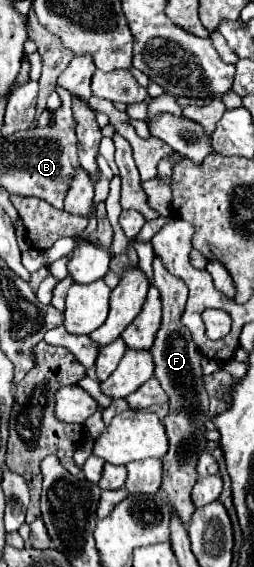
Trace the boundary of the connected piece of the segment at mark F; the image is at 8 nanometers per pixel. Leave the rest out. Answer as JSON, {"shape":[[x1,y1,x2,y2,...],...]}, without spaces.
{"shape":[[154,254,152,268,154,268,154,286,162,294,162,326,160,326,154,346,152,346,152,356,154,356,154,364,156,364,154,378,160,382,160,386,168,394,168,404,170,404,168,416,164,418,170,450,162,458,164,476,162,476,162,484,160,484,158,492,166,494,166,500,168,500,168,506,172,508,172,512,178,512,178,518,182,520,182,524,188,526,190,516,196,510,196,506,192,502,192,488,198,480,196,462,208,444,206,426,204,426,204,422,208,418,208,392,204,388,204,374,202,374,202,366,200,366,202,354,198,352,188,328,184,328,180,322,184,304,186,304,186,296,188,296,186,284,182,284,182,280,178,280,178,276,170,276,170,272,166,272,166,266,162,264,162,258,158,254]]}

